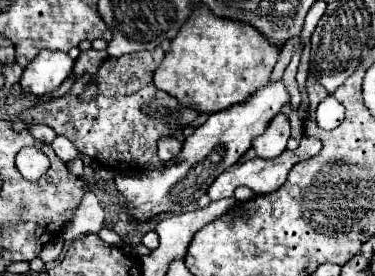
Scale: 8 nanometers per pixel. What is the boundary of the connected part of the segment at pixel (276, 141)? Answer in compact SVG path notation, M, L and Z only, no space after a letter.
M278 114L278 118L270 120L266 132L254 138L252 148L260 158L276 158L282 150L286 150L286 142L290 138L290 122L286 114Z

